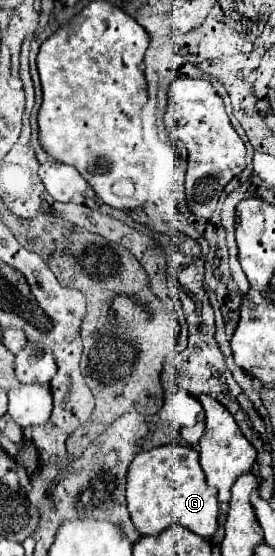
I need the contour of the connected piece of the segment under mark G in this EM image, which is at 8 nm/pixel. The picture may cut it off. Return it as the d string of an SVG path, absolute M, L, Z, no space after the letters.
M166 444L140 452L128 468L128 512L142 536L156 536L172 524L182 524L202 538L212 538L218 528L216 490L206 484L198 452L184 444Z

